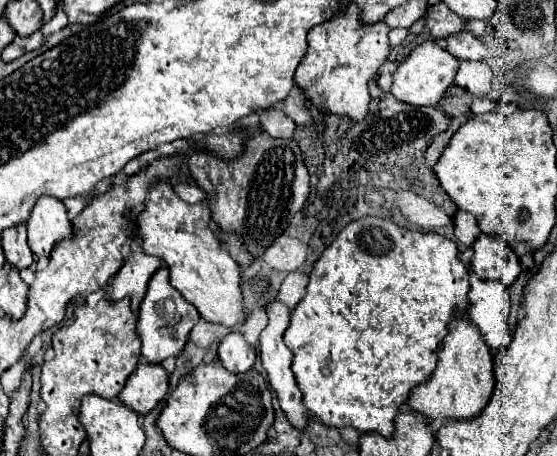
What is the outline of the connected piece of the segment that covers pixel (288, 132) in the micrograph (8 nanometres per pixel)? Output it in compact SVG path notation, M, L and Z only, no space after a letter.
M264 110L260 112L260 126L274 138L292 138L294 134L294 120L286 116L282 110Z

